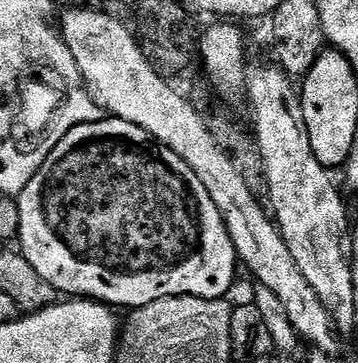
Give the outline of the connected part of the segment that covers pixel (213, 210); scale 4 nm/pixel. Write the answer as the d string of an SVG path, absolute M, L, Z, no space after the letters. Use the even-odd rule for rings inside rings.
M104 116L97 122L79 122L72 130L68 130L65 137L60 138L58 144L51 147L51 151L39 163L39 171L33 176L33 180L29 180L26 188L18 194L17 201L21 212L18 249L23 258L33 264L33 269L42 278L49 280L49 284L53 284L60 295L70 296L75 300L101 302L112 308L134 308L181 296L227 298L230 295L231 285L235 282L235 266L238 267L240 261L217 204L213 204L209 192L205 192L205 184L201 184L197 172L193 172L193 168L189 168L189 164L185 164L185 160L181 160L177 152L161 145L153 136L149 136L149 132L145 132L145 128L137 128L137 124L129 124L110 116Z

